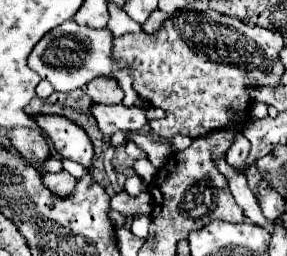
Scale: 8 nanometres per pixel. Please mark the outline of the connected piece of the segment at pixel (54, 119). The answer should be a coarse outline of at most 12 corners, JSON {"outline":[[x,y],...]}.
{"outline":[[36,116],[60,156],[90,170],[86,132],[64,116]]}

